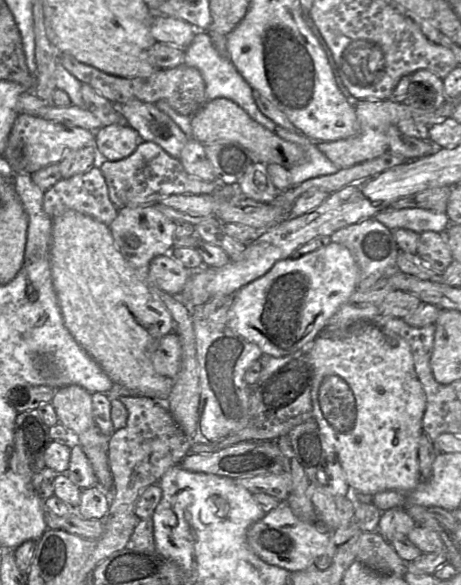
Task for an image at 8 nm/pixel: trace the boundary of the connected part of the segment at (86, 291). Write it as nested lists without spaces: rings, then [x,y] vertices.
[[[69,210],[63,215],[54,218],[52,220],[50,266],[53,287],[57,295],[64,325],[77,341],[77,343],[86,351],[90,357],[92,357],[100,365],[103,371],[114,383],[128,389],[131,391],[131,393],[133,393],[133,395],[146,396],[165,403],[172,391],[174,379],[162,376],[155,371],[152,364],[152,355],[156,350],[160,339],[163,336],[175,331],[175,322],[164,303],[155,298],[150,287],[143,280],[141,280],[135,268],[132,267],[117,250],[109,227],[90,216],[73,210]]]

